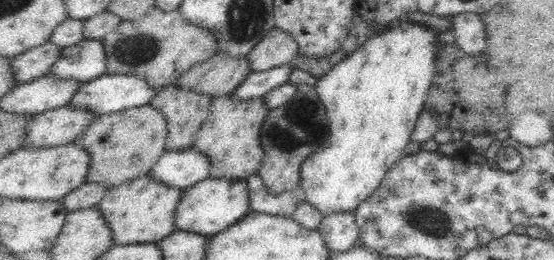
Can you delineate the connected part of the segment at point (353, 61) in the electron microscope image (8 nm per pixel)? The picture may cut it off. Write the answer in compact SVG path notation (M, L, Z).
M405 18L392 22L389 27L385 32L369 37L361 48L335 63L313 88L325 105L329 136L317 152L310 153L303 160L298 185L305 194L303 201L317 208L323 217L338 212L354 214L359 203L376 190L388 170L404 155L405 146L423 109L433 78L439 32L408 22Z

